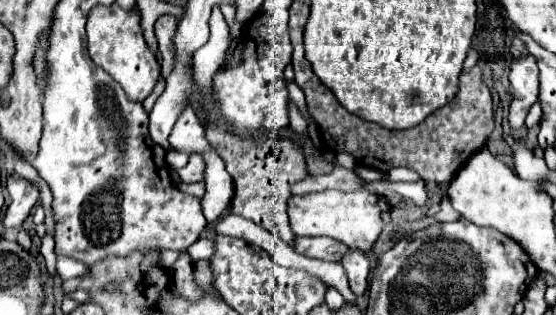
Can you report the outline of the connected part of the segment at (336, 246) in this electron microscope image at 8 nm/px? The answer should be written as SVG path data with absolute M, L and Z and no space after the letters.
M295 236L297 242L293 242L293 250L307 256L307 258L319 258L327 262L339 262L339 258L347 252L347 246L339 240L327 238L327 236Z

